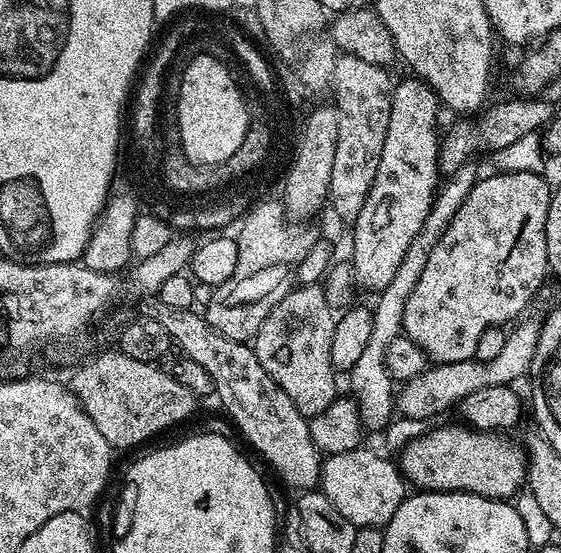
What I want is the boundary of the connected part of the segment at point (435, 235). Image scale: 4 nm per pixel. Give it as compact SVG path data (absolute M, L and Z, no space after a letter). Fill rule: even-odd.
M473 162L462 164L444 179L436 191L434 204L430 208L429 217L425 220L420 234L417 234L417 237L410 243L389 286L380 289L378 293L377 304L374 304L372 309L373 329L368 345L347 372L349 388L352 392L350 395L358 406L359 417L366 431L371 432L371 430L385 427L391 418L391 412L393 416L395 384L387 370L387 348L395 337L402 335L405 302L408 300L409 294L413 292L413 287L416 286L433 246L440 240L441 234L447 229L453 215L460 209L461 203L468 197L469 190L478 180L477 167L478 165Z

